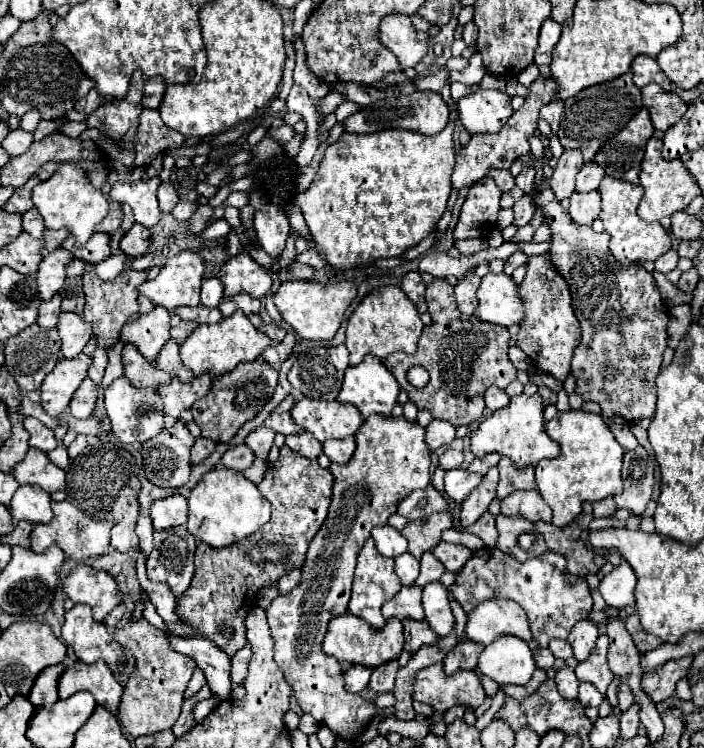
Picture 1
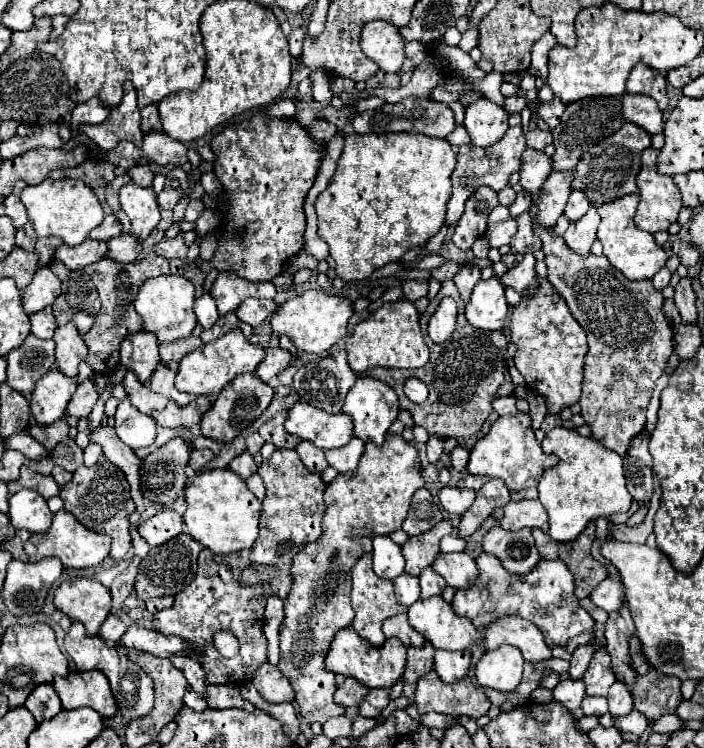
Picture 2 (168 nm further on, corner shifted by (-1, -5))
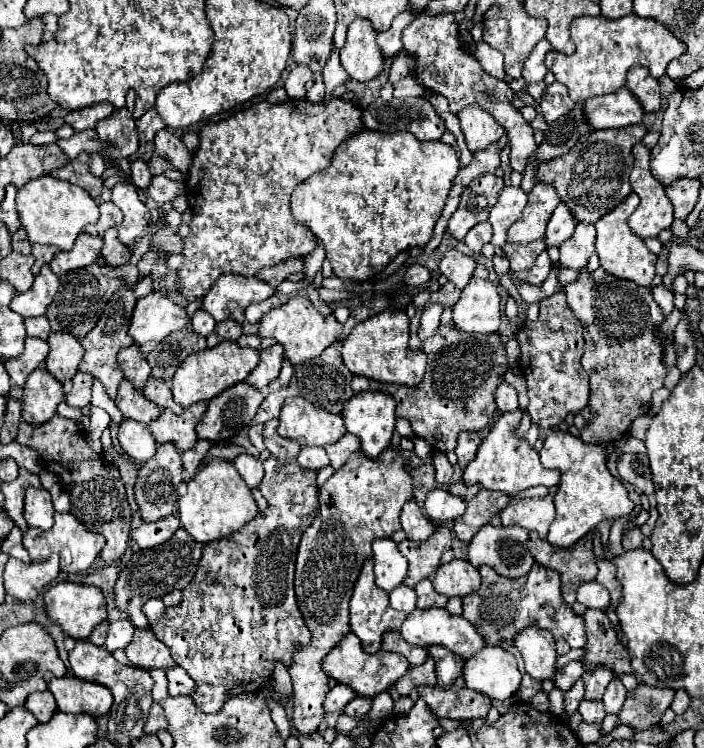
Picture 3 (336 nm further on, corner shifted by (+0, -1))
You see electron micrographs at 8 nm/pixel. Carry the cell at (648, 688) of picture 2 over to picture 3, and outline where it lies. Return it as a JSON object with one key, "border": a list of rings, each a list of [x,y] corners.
{"border":[[[639,684],[637,690],[627,694],[627,700],[621,712],[617,714],[619,724],[625,724],[635,732],[641,732],[659,724],[661,716],[673,702],[673,694],[675,694],[673,690]]]}

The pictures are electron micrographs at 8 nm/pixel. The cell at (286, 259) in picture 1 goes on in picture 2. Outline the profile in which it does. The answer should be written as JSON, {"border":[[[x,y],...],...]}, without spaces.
{"border":[[[232,270],[220,272],[214,280],[210,294],[216,298],[218,314],[234,312],[246,298],[274,298],[276,288],[272,282],[250,282]]]}

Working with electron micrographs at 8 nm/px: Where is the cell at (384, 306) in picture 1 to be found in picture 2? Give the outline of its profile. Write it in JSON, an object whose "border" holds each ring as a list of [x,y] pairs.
{"border":[[[396,300],[380,306],[366,320],[354,326],[350,340],[346,342],[348,364],[356,374],[366,372],[372,366],[388,368],[420,368],[428,362],[428,346],[422,338],[418,312],[412,302]]]}

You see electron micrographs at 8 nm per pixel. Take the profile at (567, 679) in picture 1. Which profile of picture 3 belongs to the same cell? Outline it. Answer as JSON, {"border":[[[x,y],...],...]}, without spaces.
{"border":[[[577,680],[571,686],[571,690],[565,692],[565,712],[573,714],[579,708],[581,700],[583,700],[583,680]]]}

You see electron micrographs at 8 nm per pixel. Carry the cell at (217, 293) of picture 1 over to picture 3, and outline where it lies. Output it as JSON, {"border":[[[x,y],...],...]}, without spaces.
{"border":[[[197,310],[195,316],[191,318],[191,326],[193,326],[193,332],[197,332],[197,334],[201,334],[205,338],[205,336],[209,336],[213,332],[215,320],[213,320],[213,316],[209,312]]]}

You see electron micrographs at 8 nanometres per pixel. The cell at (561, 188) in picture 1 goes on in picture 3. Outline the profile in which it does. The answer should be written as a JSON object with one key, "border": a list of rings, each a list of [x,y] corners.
{"border":[[[537,184],[527,196],[529,200],[521,218],[507,230],[507,242],[529,244],[533,240],[539,240],[545,234],[545,226],[559,204],[553,186],[547,184]]]}

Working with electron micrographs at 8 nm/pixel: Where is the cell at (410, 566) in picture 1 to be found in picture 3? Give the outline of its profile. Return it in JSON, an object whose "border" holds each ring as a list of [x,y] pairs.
{"border":[[[401,584],[397,586],[397,590],[393,590],[391,594],[391,606],[399,612],[405,612],[405,614],[411,614],[415,610],[415,602],[417,602],[417,594],[413,588]]]}

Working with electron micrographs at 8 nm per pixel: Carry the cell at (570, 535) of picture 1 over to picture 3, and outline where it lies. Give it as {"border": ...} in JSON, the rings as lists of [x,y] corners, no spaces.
{"border":[[[589,532],[573,548],[553,548],[537,534],[529,534],[529,552],[537,564],[557,570],[561,574],[561,594],[567,604],[575,602],[577,586],[595,580],[597,564],[593,554],[593,534]]]}

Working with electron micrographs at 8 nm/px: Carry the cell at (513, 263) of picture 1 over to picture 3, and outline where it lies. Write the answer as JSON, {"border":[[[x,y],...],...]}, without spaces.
{"border":[[[543,252],[543,254],[537,256],[535,266],[529,270],[529,278],[527,278],[527,282],[533,284],[533,286],[539,286],[539,284],[545,282],[545,278],[549,276],[549,272],[551,272],[551,260],[549,260],[549,254]]]}

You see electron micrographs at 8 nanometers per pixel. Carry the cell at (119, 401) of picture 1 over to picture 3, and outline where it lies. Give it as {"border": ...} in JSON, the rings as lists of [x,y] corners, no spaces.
{"border":[[[133,420],[121,422],[117,440],[121,450],[133,460],[137,460],[139,464],[145,464],[157,450],[157,444],[151,438],[151,432],[147,430],[147,426],[141,426],[139,422],[133,422]]]}

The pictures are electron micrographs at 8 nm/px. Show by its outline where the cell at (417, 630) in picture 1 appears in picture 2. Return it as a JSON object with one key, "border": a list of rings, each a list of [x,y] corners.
{"border":[[[426,642],[420,648],[408,646],[408,662],[404,670],[404,696],[408,700],[414,700],[418,678],[430,672],[432,666],[434,666],[434,646],[430,646],[430,642]]]}

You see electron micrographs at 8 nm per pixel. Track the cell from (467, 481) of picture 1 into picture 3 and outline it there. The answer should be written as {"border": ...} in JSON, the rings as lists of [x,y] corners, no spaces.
{"border":[[[435,488],[427,494],[427,500],[425,500],[425,514],[429,518],[429,522],[439,528],[441,524],[445,522],[451,522],[451,520],[457,520],[459,516],[465,514],[465,508],[467,508],[467,502],[457,498],[457,496],[451,496],[447,490],[443,488]]]}

